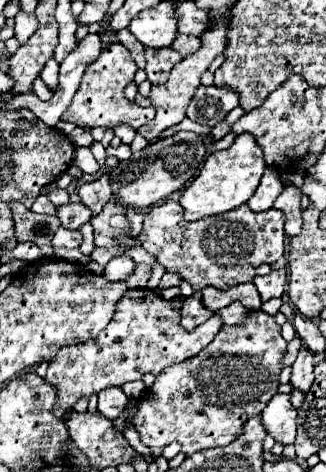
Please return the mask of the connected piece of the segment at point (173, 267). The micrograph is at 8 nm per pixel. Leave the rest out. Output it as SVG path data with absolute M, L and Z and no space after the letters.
M174 200L152 206L138 238L146 252L154 254L168 272L180 274L194 290L206 286L228 290L236 284L252 282L256 266L272 264L284 256L284 216L276 208L258 214L248 204L242 204L230 212L198 222L186 222L182 214L182 206Z

